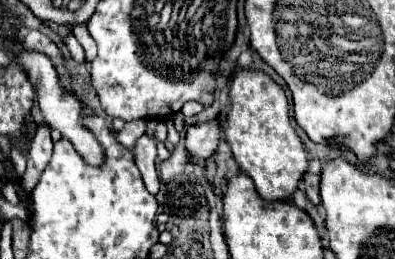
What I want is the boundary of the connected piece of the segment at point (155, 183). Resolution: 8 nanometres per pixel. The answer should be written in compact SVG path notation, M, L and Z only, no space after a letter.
M142 135L134 147L134 159L144 177L146 189L152 195L156 195L158 187L160 187L160 179L158 179L158 171L156 171L156 143L152 139L148 139L146 135Z

